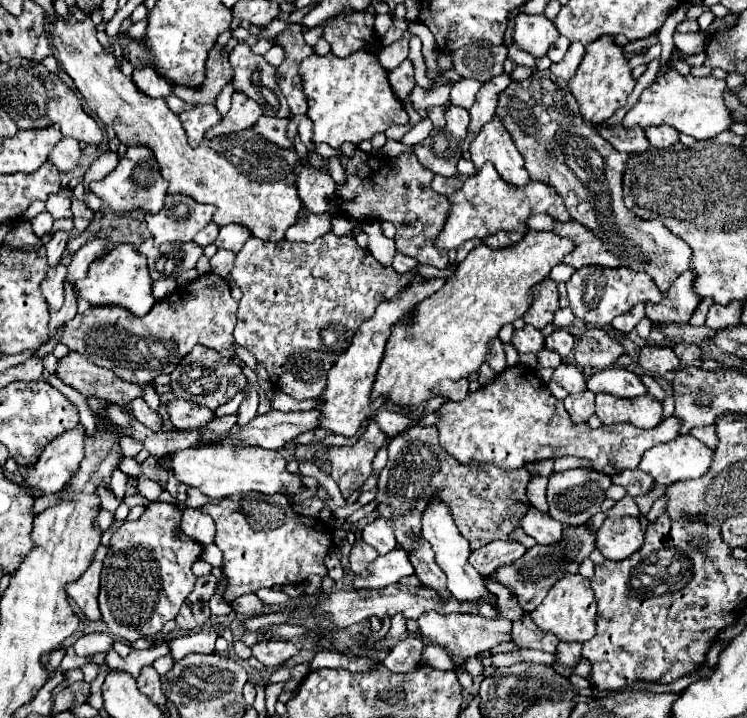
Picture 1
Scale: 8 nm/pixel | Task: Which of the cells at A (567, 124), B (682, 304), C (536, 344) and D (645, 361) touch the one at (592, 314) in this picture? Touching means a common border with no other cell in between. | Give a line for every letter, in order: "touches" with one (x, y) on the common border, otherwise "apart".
A: touches (648, 275)
B: touches (656, 303)
C: apart
D: apart

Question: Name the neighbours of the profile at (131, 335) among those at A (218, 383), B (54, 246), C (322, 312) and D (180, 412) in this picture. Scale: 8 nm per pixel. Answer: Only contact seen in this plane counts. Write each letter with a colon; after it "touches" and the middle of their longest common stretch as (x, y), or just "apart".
A: touches (200, 346)
B: apart
C: touches (236, 322)
D: apart

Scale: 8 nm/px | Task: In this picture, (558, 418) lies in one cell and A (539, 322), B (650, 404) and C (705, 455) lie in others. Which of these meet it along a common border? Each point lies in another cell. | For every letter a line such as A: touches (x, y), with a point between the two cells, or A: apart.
A: apart
B: touches (631, 424)
C: touches (653, 447)

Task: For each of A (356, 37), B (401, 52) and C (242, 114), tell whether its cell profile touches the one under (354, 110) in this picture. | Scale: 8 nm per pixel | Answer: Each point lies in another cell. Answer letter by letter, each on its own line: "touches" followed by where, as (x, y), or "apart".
A: touches (353, 53)
B: touches (381, 65)
C: apart

